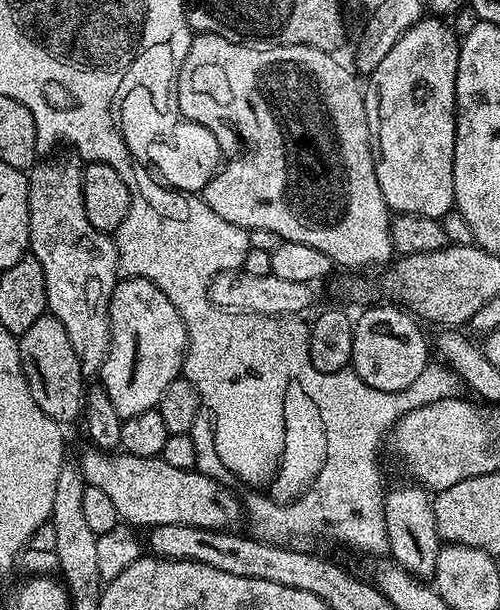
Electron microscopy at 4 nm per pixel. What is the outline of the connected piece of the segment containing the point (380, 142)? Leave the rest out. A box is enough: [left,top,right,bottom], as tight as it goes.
[363,18,461,220]

